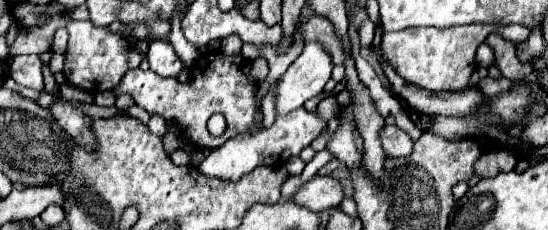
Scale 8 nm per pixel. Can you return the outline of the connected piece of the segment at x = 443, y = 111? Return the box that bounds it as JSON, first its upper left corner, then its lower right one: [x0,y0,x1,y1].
[381,58,485,116]

